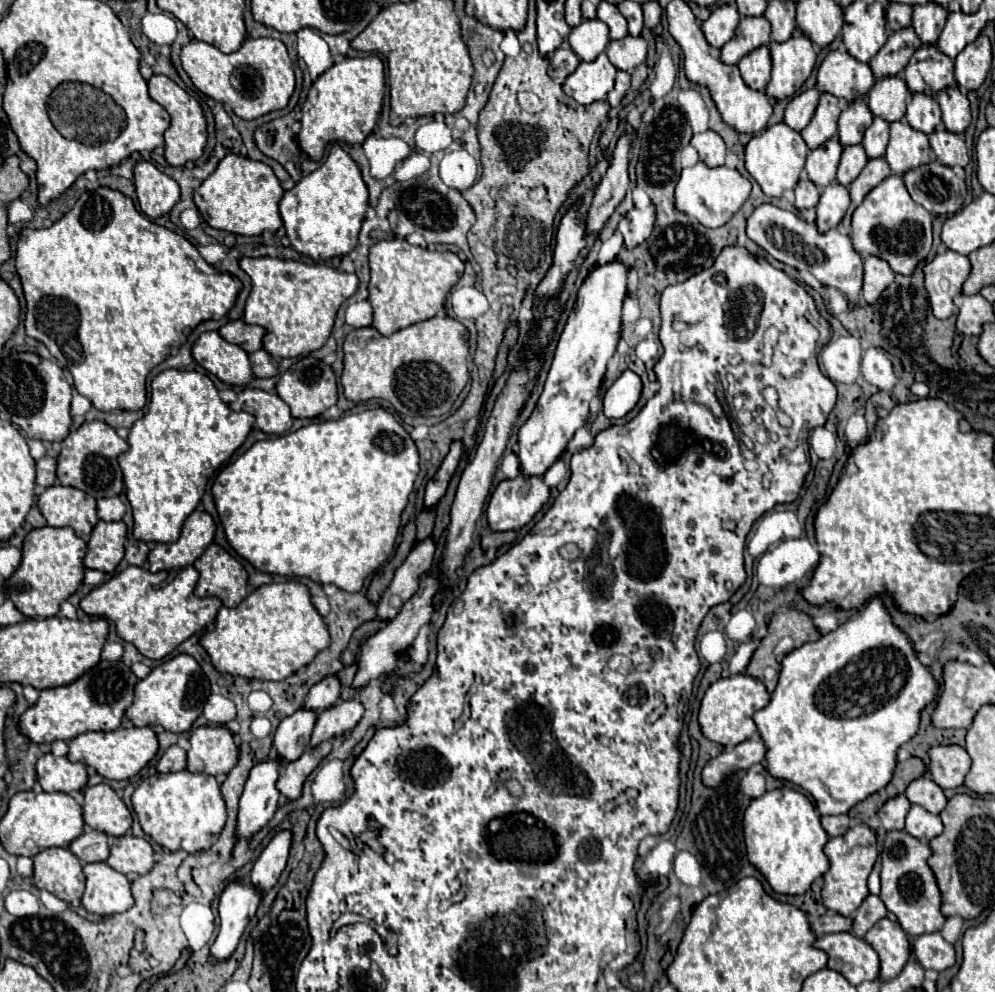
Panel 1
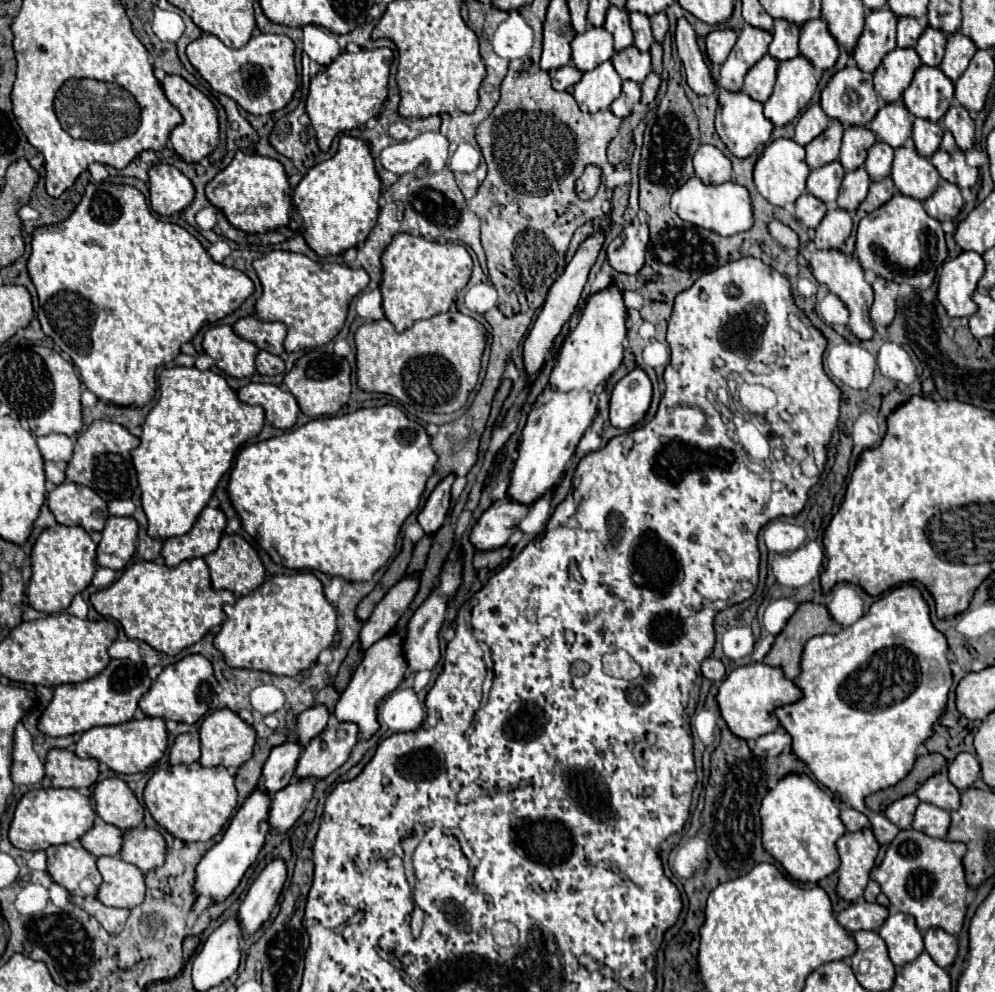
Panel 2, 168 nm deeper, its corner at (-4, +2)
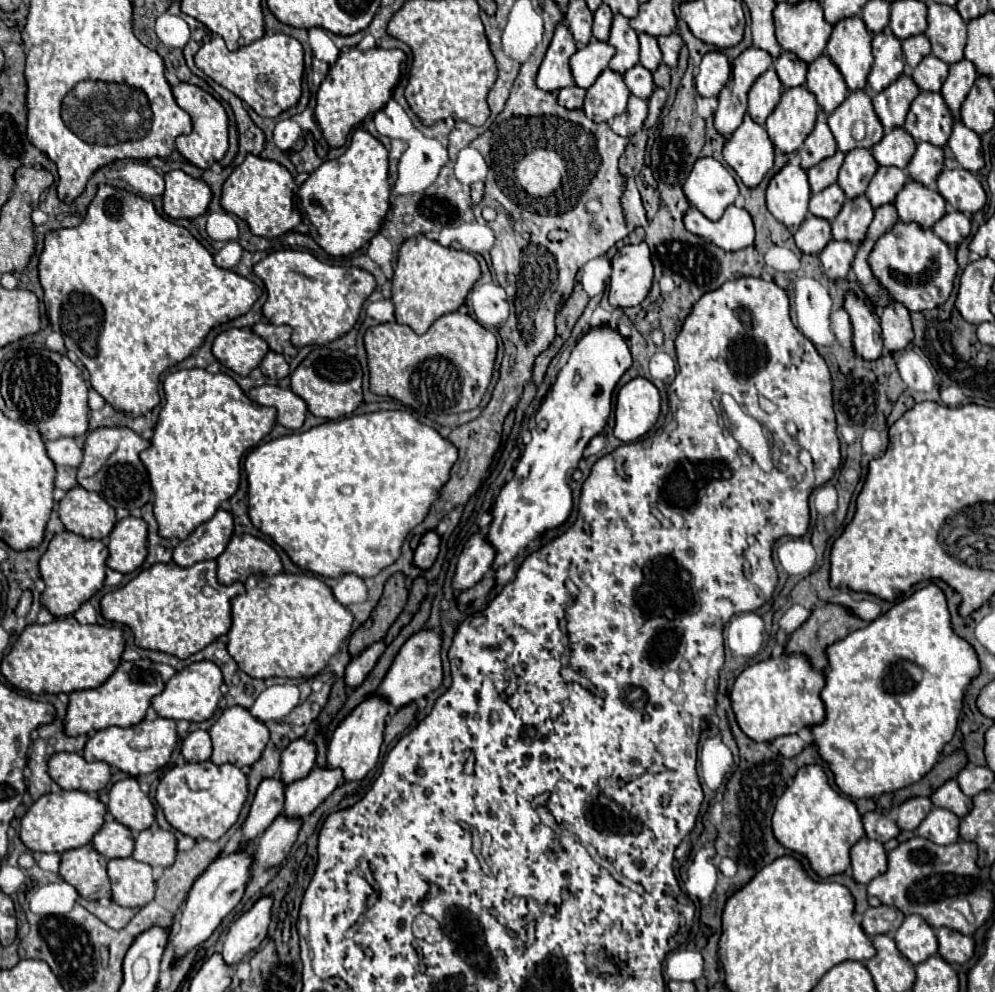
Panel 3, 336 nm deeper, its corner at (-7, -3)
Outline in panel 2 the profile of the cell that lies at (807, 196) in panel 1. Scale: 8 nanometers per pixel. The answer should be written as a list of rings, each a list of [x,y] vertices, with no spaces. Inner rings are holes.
[[[808,192],[796,200],[796,218],[808,228],[816,228],[824,218],[824,212],[826,212],[826,204]]]

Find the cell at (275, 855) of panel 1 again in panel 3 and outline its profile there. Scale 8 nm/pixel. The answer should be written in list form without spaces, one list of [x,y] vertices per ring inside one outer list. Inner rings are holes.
[[[261,897],[247,913],[243,913],[229,929],[221,957],[227,967],[237,965],[249,951],[257,949],[267,937],[271,921],[271,897]]]

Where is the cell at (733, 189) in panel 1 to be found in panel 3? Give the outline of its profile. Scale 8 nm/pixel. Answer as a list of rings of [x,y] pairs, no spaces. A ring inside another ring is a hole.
[[[691,207],[683,221],[687,231],[699,237],[707,237],[713,245],[721,247],[723,251],[739,251],[753,245],[753,221],[751,215],[741,207],[727,207],[725,215],[717,223],[711,223]]]

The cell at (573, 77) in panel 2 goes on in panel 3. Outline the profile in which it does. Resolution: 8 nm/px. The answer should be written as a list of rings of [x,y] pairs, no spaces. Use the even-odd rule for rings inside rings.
[[[565,87],[563,91],[557,93],[557,101],[565,107],[565,109],[581,109],[583,107],[583,99],[585,99],[585,89],[581,87]]]

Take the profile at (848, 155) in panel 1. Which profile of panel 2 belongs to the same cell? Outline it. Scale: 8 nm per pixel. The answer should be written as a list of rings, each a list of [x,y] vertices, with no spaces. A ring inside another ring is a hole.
[[[864,166],[846,172],[842,186],[840,186],[840,194],[838,194],[838,206],[854,212],[858,208],[858,204],[866,198],[868,184],[870,184],[870,178],[868,178],[868,172],[864,170]]]

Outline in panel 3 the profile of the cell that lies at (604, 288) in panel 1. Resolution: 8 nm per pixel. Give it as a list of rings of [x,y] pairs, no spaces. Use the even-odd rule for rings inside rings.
[[[609,327],[591,329],[575,345],[575,349],[569,355],[569,361],[559,371],[557,383],[553,385],[551,393],[545,397],[539,413],[535,415],[537,427],[531,431],[531,443],[525,447],[523,457],[519,459],[519,465],[515,469],[515,479],[509,481],[495,497],[495,507],[491,511],[493,519],[491,519],[489,533],[487,533],[487,541],[495,549],[493,569],[507,565],[511,559],[515,559],[515,555],[523,547],[529,545],[529,541],[537,539],[539,535],[543,535],[551,529],[557,529],[559,525],[563,525],[567,521],[567,517],[571,515],[571,509],[573,509],[573,497],[571,497],[571,487],[569,487],[571,475],[577,469],[587,443],[595,435],[603,433],[607,419],[609,419],[609,413],[611,413],[613,389],[619,383],[621,375],[629,367],[631,367],[629,347],[627,347],[625,339],[615,329],[609,329]]]

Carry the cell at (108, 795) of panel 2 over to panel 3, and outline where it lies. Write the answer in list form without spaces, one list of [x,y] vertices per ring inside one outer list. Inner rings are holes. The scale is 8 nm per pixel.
[[[135,777],[117,781],[109,791],[107,811],[131,831],[143,831],[155,821],[155,807],[147,793],[141,791]]]

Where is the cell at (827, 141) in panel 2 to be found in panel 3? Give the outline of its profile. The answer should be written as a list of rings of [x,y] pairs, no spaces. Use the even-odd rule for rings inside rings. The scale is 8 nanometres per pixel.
[[[837,151],[831,159],[825,159],[823,163],[819,163],[819,165],[815,165],[815,167],[811,167],[807,171],[809,187],[811,187],[813,195],[823,191],[825,187],[829,187],[829,185],[833,185],[837,181],[837,173],[839,173],[839,167],[843,163],[843,157],[845,155],[841,151]]]

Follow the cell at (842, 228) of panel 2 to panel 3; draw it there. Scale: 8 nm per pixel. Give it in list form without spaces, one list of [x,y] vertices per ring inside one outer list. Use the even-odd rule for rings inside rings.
[[[831,241],[823,253],[819,255],[823,269],[825,269],[825,279],[829,281],[843,281],[847,279],[847,273],[851,269],[853,257],[857,253],[857,247],[851,243],[839,243],[839,241]]]

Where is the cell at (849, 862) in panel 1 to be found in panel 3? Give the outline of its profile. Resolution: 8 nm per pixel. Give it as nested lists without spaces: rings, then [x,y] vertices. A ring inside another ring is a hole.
[[[863,837],[851,847],[851,867],[855,881],[867,885],[871,879],[887,871],[887,851],[879,841]]]

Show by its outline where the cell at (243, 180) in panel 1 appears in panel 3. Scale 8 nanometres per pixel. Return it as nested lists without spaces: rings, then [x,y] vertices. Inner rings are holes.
[[[247,155],[245,161],[227,177],[221,193],[221,207],[227,213],[245,219],[253,235],[273,239],[285,235],[301,223],[301,213],[293,203],[295,191],[295,179],[283,165],[271,159]]]

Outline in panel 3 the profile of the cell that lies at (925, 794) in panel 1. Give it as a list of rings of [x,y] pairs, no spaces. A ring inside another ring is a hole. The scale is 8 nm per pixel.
[[[955,779],[947,781],[943,787],[939,787],[933,795],[931,795],[931,801],[935,807],[943,807],[943,809],[949,809],[953,811],[957,817],[965,817],[971,809],[973,809],[973,801],[971,797],[967,797],[959,783]]]

